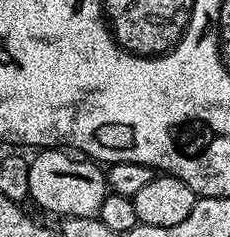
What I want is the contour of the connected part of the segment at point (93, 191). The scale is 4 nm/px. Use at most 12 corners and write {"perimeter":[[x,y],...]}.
{"perimeter":[[62,148],[28,162],[29,201],[62,220],[97,216],[103,167]]}

